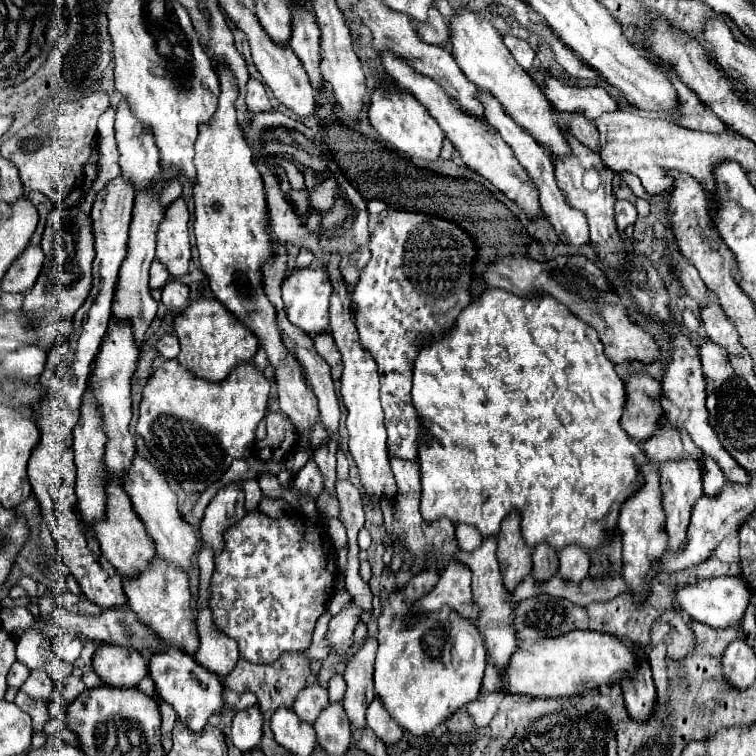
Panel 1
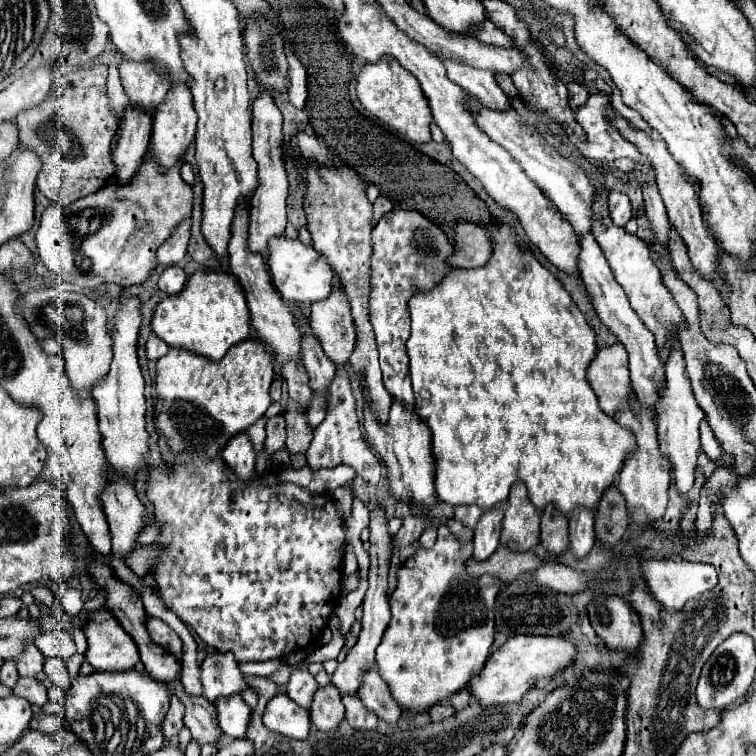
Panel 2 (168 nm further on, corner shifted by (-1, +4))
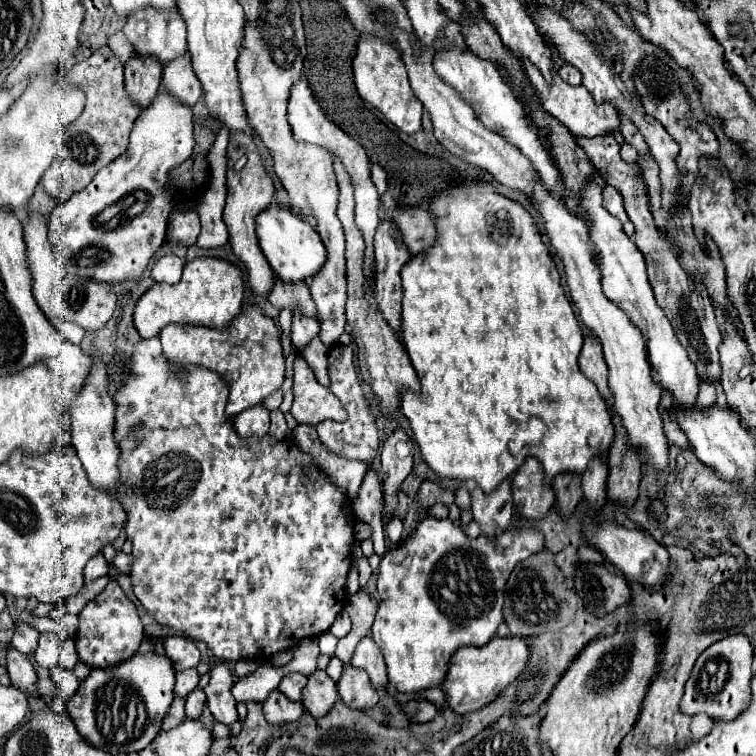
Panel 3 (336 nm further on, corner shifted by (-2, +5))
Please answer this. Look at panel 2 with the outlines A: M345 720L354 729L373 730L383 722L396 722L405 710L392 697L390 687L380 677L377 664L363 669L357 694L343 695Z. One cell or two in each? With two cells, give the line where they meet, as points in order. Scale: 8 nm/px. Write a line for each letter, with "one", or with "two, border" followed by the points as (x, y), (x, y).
A: two, border (356, 695), (368, 708), (380, 722)

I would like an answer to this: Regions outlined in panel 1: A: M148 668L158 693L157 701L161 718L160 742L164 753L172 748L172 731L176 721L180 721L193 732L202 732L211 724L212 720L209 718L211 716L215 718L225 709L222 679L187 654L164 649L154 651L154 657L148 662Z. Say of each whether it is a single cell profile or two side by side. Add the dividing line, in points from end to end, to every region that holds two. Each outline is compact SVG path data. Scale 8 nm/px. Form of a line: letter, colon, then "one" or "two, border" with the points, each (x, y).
A: two, border (158, 698), (162, 698), (171, 706), (178, 720)

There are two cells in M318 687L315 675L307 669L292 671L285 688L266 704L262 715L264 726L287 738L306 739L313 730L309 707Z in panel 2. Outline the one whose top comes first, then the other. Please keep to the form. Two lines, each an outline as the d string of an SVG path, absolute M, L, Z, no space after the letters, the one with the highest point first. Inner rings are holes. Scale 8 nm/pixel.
M299 668L291 672L288 684L283 690L292 701L303 708L309 709L312 704L313 695L318 687L315 675L307 672L307 669Z
M280 690L273 698L270 698L263 713L264 726L268 728L268 731L277 732L278 735L304 740L313 730L309 709L292 701L284 690Z

